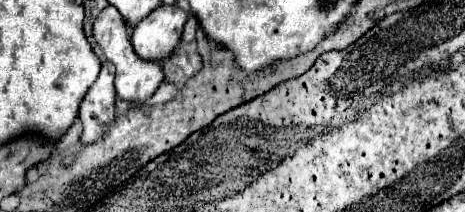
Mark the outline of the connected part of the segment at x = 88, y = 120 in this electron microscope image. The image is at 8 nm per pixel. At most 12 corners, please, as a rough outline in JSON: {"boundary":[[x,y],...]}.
{"boundary":[[106,61],[80,103],[82,143],[114,121],[114,67]]}

